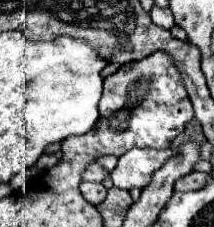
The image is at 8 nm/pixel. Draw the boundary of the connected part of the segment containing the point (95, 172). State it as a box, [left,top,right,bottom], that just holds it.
[83,163,109,183]

